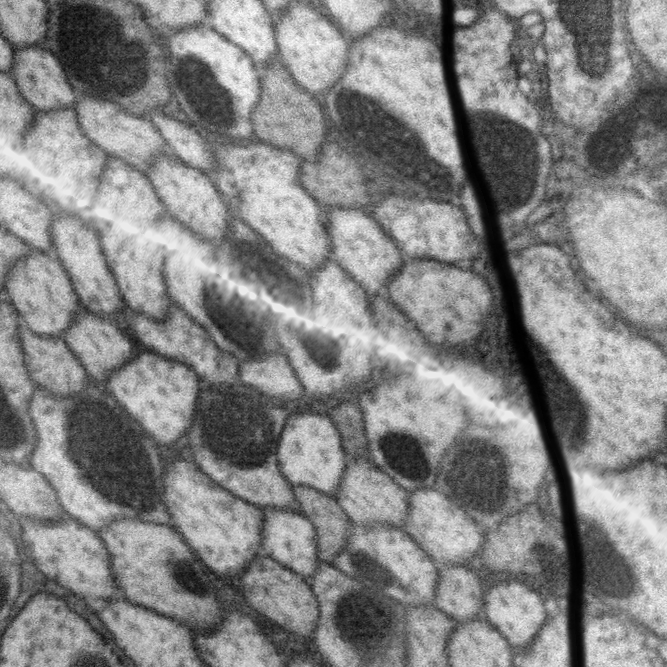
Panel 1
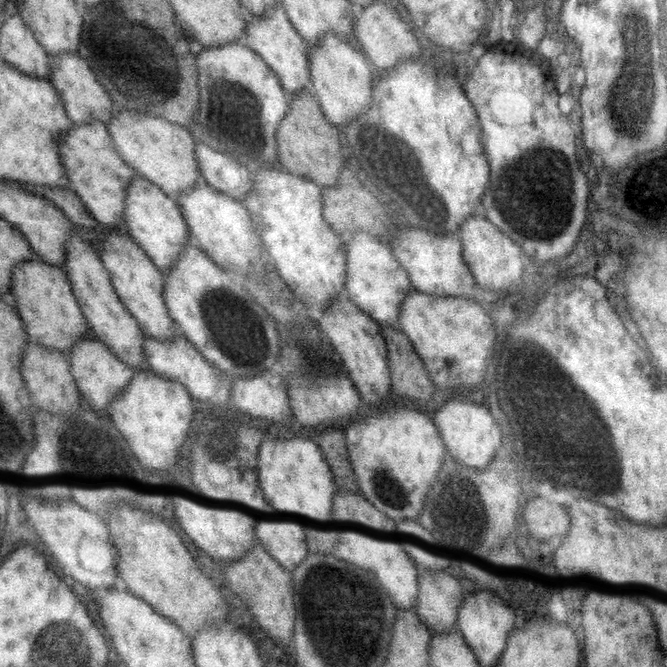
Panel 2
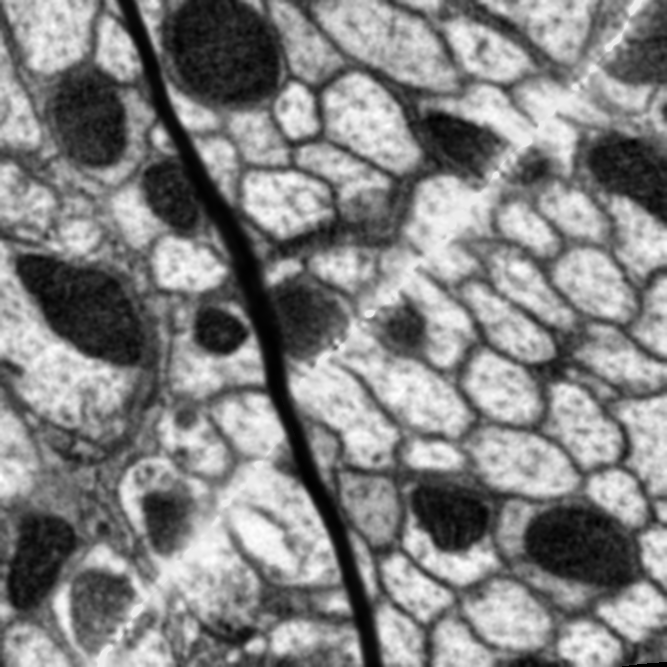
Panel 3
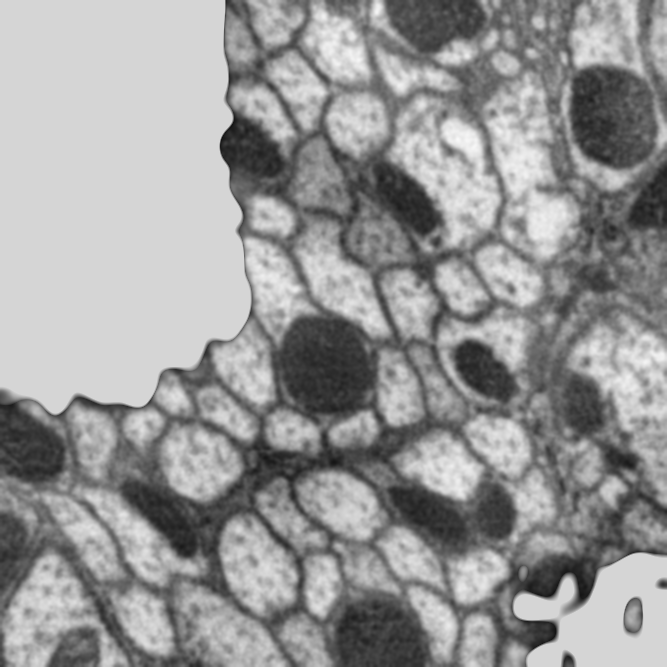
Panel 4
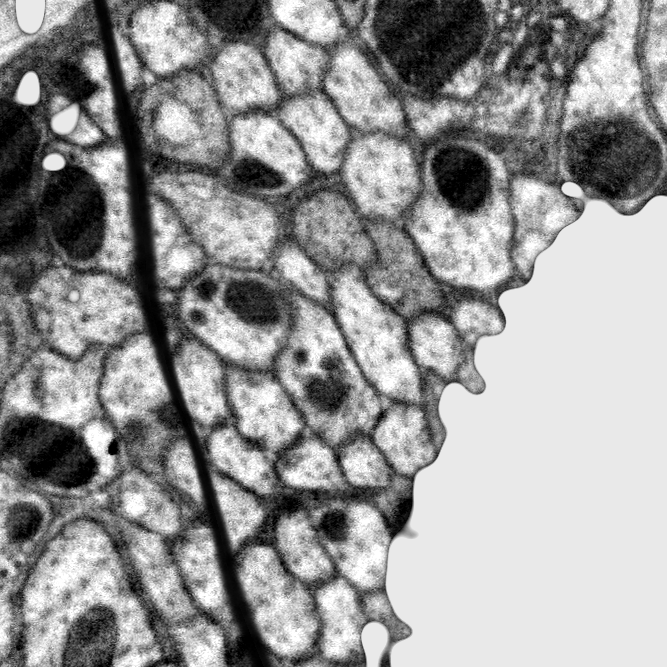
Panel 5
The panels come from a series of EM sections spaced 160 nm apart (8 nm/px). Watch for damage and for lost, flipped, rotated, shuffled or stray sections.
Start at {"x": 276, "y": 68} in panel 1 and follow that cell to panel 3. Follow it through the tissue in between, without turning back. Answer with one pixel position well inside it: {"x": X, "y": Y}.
{"x": 369, "y": 501}

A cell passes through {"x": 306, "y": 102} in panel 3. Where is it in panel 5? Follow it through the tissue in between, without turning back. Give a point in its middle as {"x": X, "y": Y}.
{"x": 347, "y": 635}

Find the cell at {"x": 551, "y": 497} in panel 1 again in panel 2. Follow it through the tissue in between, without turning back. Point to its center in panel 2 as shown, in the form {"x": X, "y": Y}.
{"x": 543, "y": 520}

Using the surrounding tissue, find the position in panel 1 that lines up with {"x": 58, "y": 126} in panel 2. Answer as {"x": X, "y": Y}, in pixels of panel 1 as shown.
{"x": 43, "y": 133}

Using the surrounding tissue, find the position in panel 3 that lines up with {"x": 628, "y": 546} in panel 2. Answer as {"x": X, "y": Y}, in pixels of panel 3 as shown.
{"x": 5, "y": 220}

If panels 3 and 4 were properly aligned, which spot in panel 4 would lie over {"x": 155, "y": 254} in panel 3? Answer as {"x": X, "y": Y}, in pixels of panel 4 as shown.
{"x": 511, "y": 446}

